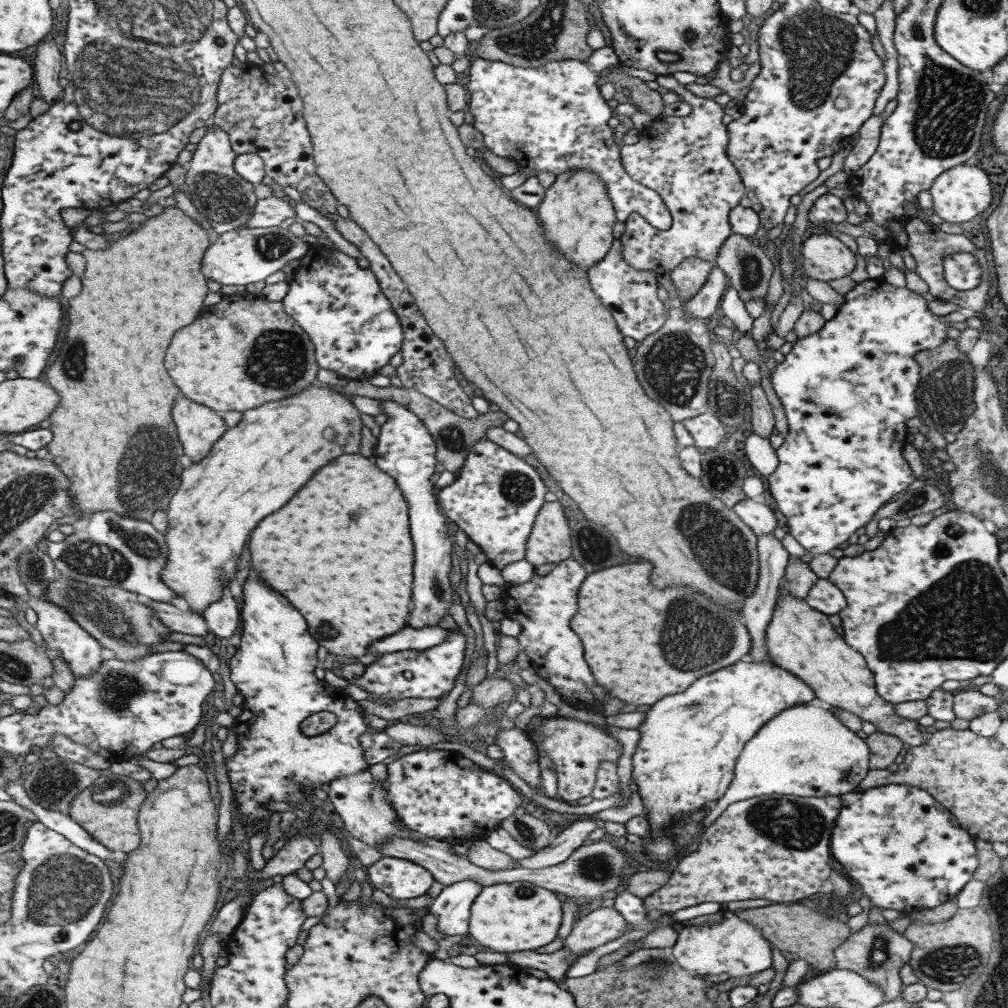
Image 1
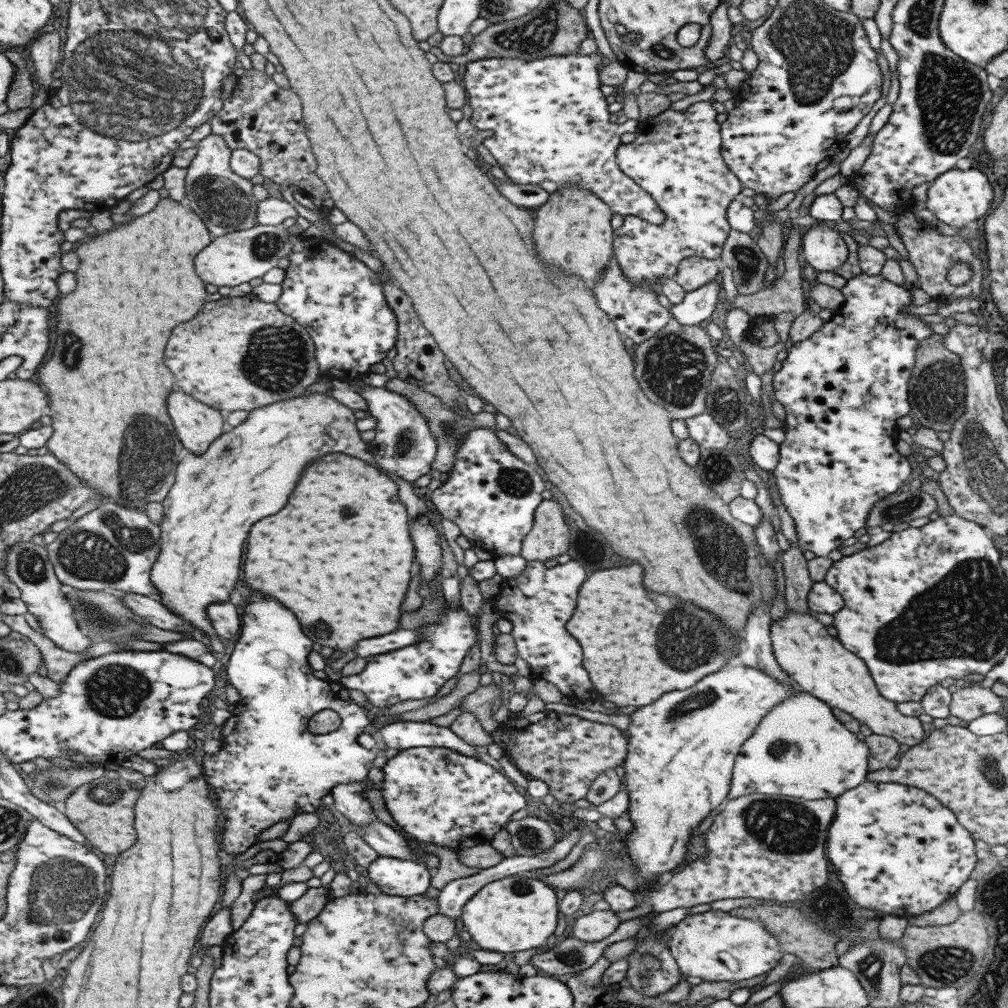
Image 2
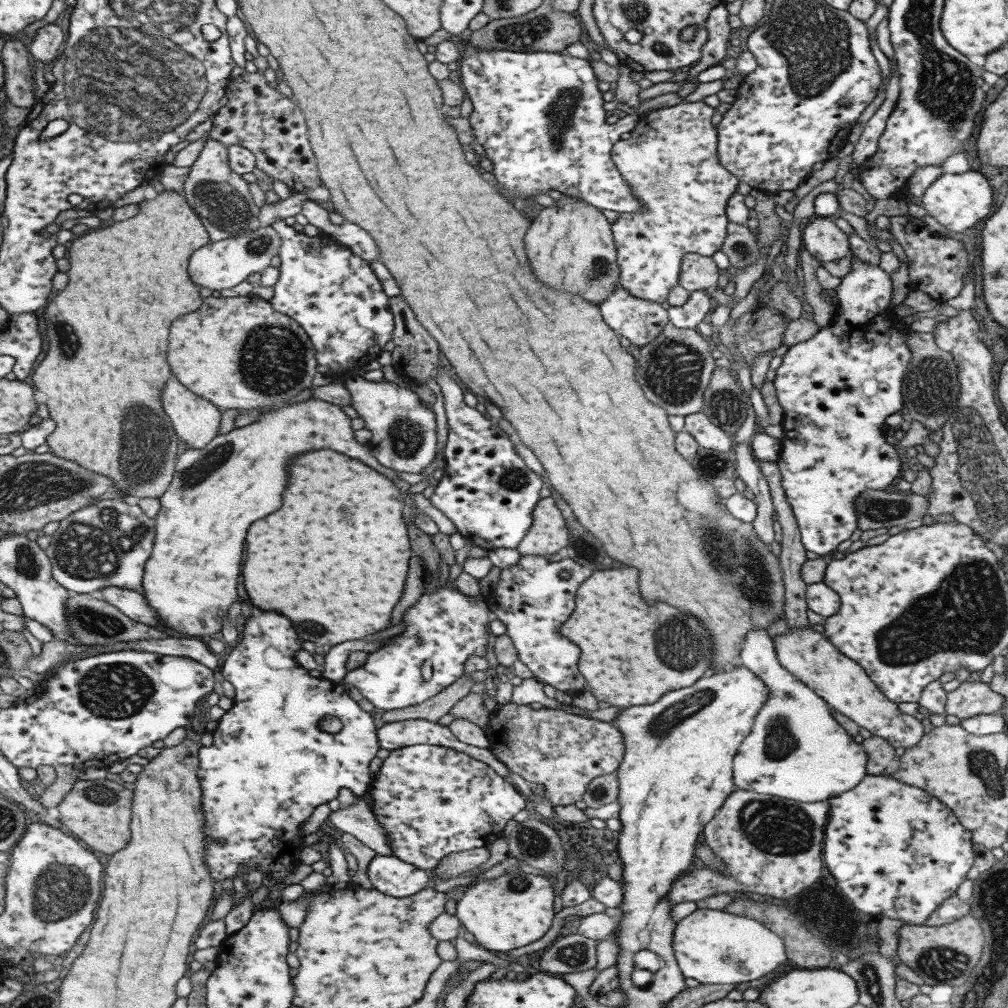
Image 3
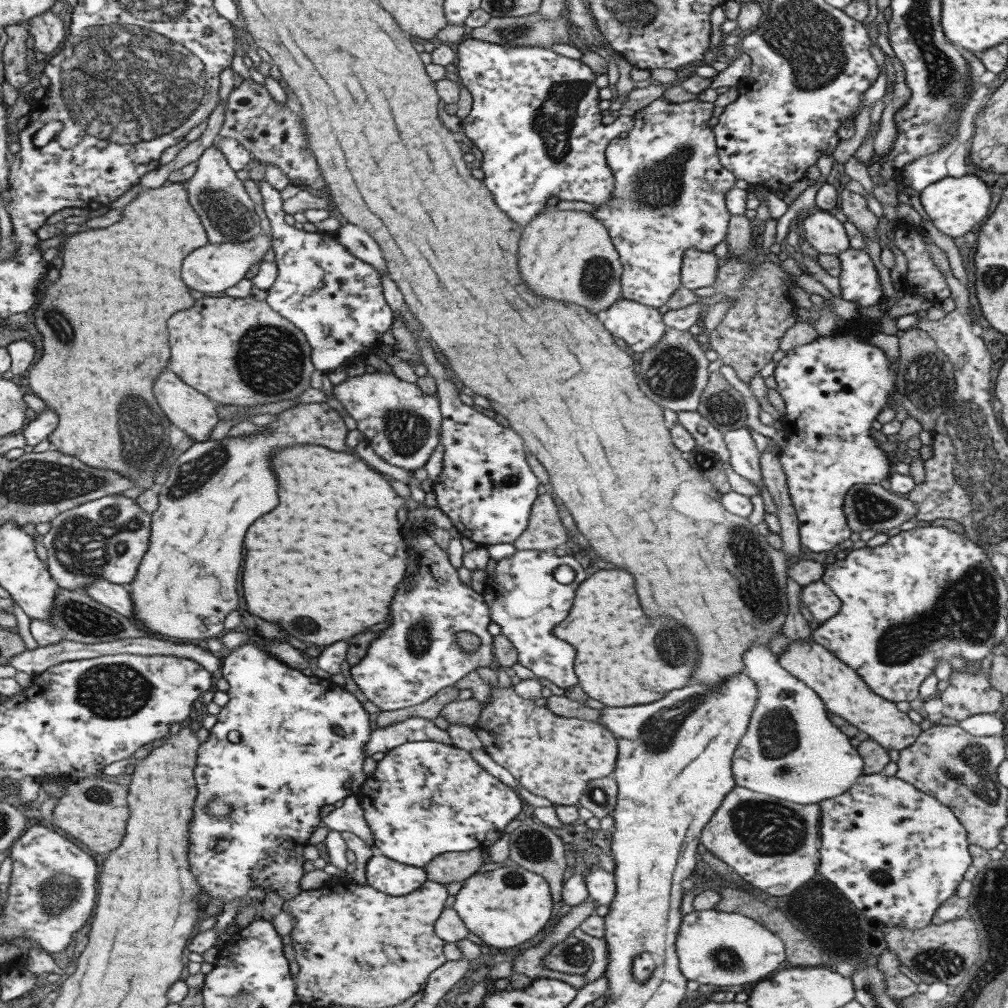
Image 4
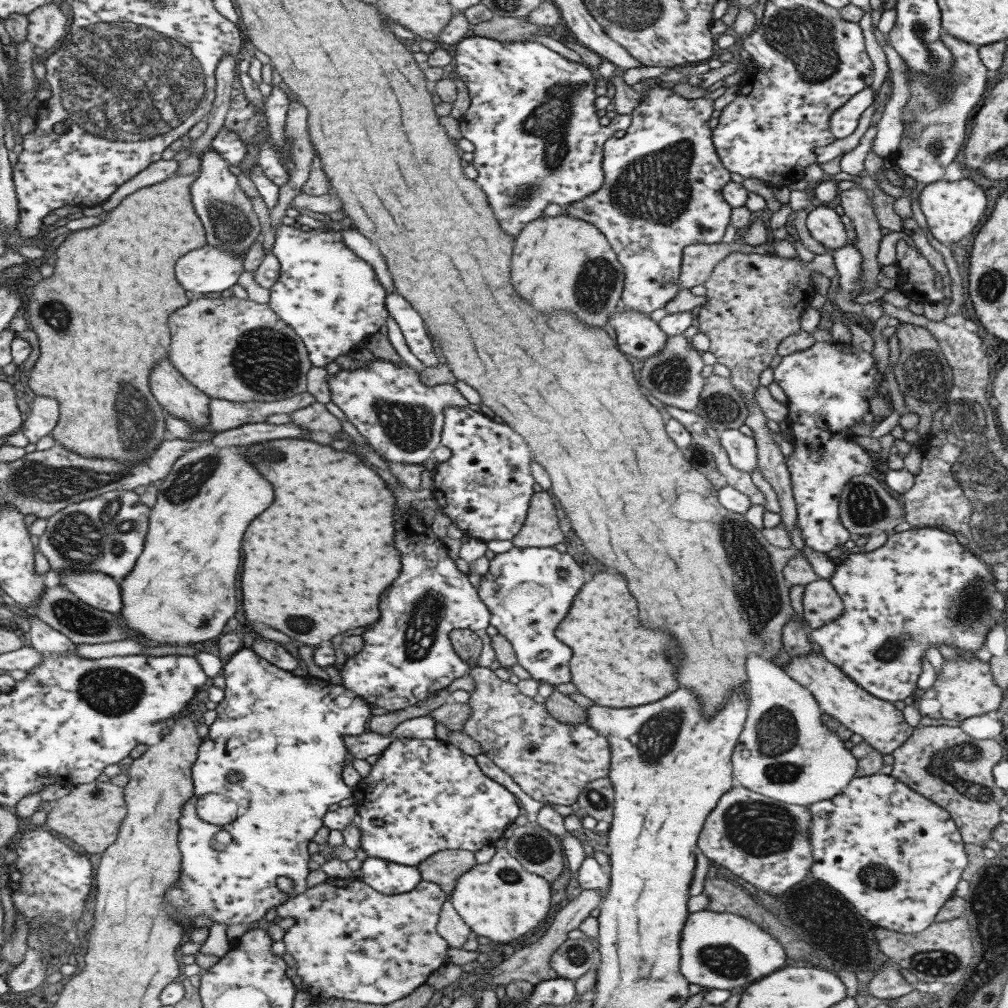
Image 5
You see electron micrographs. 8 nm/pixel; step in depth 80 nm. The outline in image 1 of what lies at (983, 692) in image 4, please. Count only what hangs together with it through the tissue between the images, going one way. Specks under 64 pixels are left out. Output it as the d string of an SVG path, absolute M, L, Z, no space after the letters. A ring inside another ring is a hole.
M969 687L953 693L952 711L955 717L969 721L985 712L995 711L999 702L1000 699L985 696L977 688Z

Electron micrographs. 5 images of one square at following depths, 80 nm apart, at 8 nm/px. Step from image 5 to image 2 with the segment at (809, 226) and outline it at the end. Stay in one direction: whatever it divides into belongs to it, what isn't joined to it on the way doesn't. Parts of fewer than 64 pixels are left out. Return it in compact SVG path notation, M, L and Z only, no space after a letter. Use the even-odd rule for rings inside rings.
M818 223L805 228L801 235L800 255L816 273L832 273L844 263L847 247L833 226Z

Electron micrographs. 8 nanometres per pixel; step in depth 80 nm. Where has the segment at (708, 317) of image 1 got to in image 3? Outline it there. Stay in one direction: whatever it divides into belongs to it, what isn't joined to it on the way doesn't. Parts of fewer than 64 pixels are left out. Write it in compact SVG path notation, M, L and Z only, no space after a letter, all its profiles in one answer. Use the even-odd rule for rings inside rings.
M704 289L689 291L684 304L666 309L668 324L681 329L695 329L712 307Z

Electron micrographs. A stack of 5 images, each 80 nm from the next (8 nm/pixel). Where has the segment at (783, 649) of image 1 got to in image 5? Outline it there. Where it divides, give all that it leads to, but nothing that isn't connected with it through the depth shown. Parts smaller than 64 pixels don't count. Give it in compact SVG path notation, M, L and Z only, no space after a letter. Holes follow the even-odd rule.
M809 650L803 657L791 657L787 665L781 668L791 680L811 693L822 714L839 721L839 724L848 728L852 734L859 734L862 742L866 742L881 755L895 751L911 734L912 727L905 723L901 711L897 710L893 703L864 692L847 678L842 670L827 661L821 652L811 653Z

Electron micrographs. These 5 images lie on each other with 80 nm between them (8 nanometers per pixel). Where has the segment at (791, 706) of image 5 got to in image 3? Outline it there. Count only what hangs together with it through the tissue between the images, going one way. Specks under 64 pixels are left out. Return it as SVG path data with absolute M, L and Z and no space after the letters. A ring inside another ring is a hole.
M753 629L739 645L739 655L733 666L745 667L763 681L769 696L757 711L747 736L740 742L732 759L732 781L735 789L777 796L797 802L819 802L851 790L866 775L867 756L859 743L839 726L831 716L831 709L807 686L799 683L776 660L772 640L765 629Z

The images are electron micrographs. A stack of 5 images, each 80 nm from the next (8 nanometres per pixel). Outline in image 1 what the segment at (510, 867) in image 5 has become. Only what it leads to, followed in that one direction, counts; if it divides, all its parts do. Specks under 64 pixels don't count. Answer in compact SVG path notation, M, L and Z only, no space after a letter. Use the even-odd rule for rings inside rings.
M527 881L490 884L480 889L468 908L468 934L477 944L506 954L507 965L516 965L509 960L508 953L533 951L556 937L561 922L561 905L554 892Z

